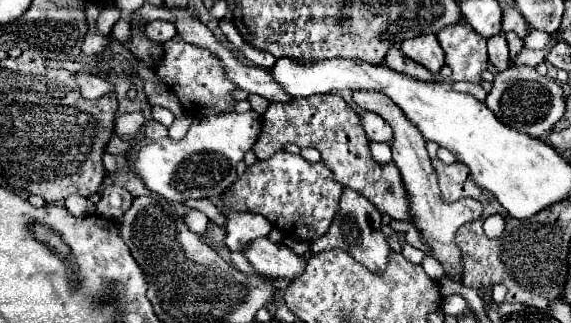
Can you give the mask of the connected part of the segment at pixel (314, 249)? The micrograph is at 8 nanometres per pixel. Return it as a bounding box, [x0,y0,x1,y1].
[309,187,391,273]

